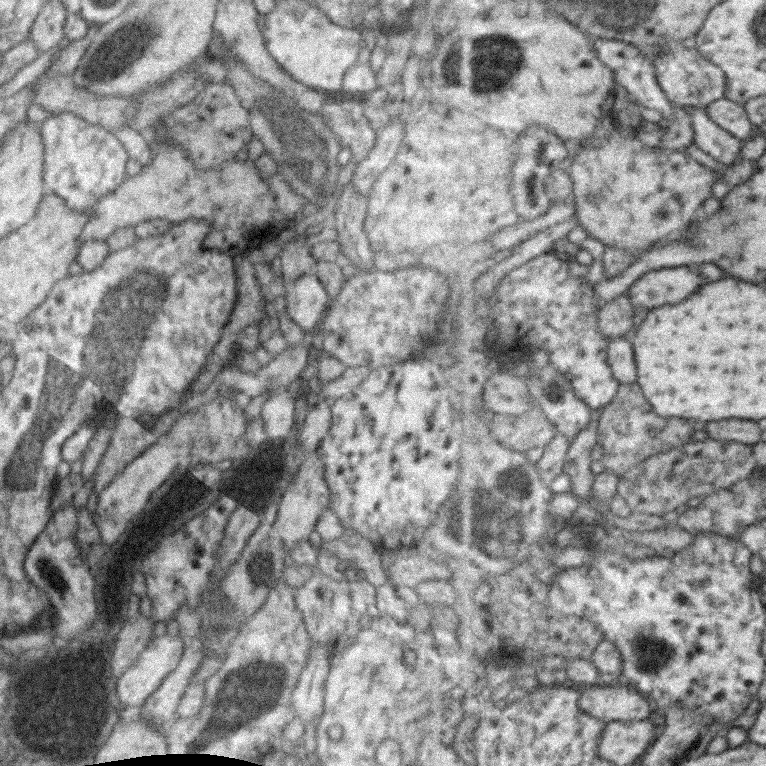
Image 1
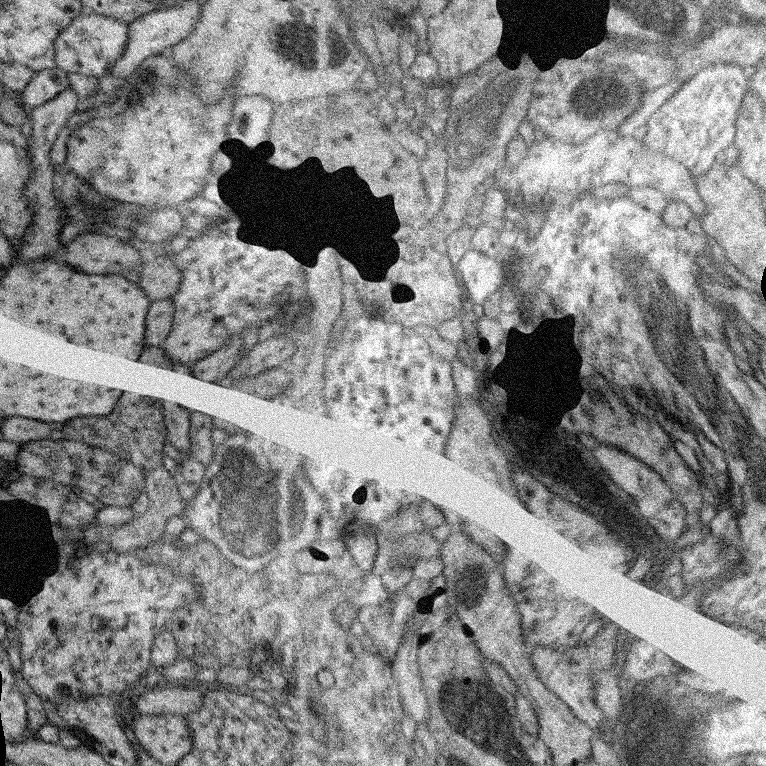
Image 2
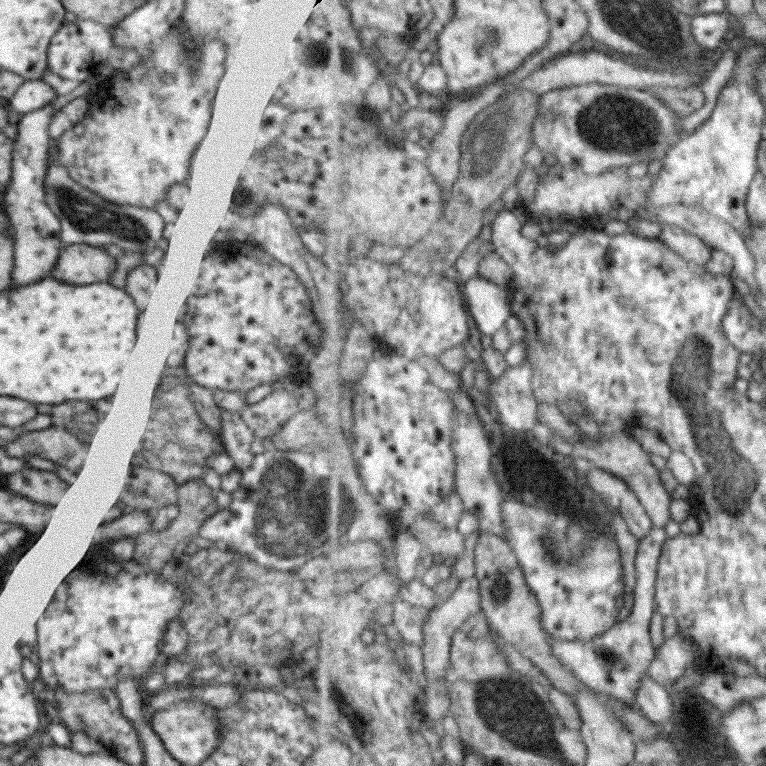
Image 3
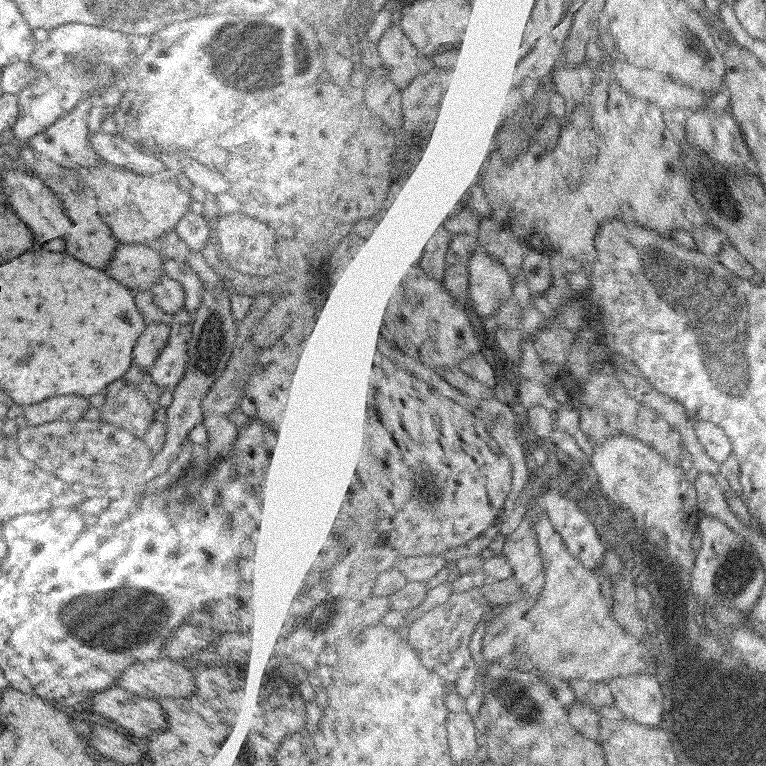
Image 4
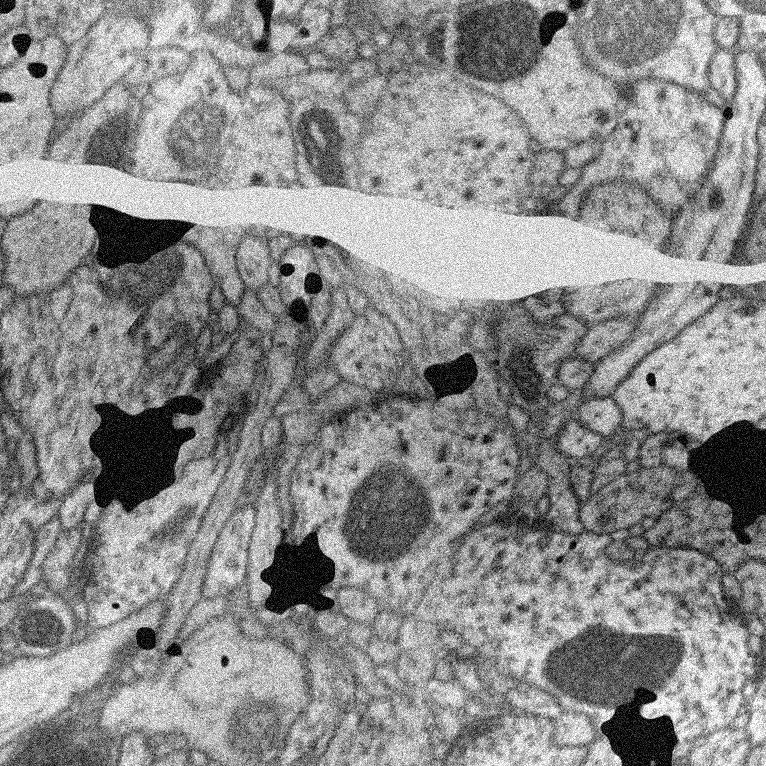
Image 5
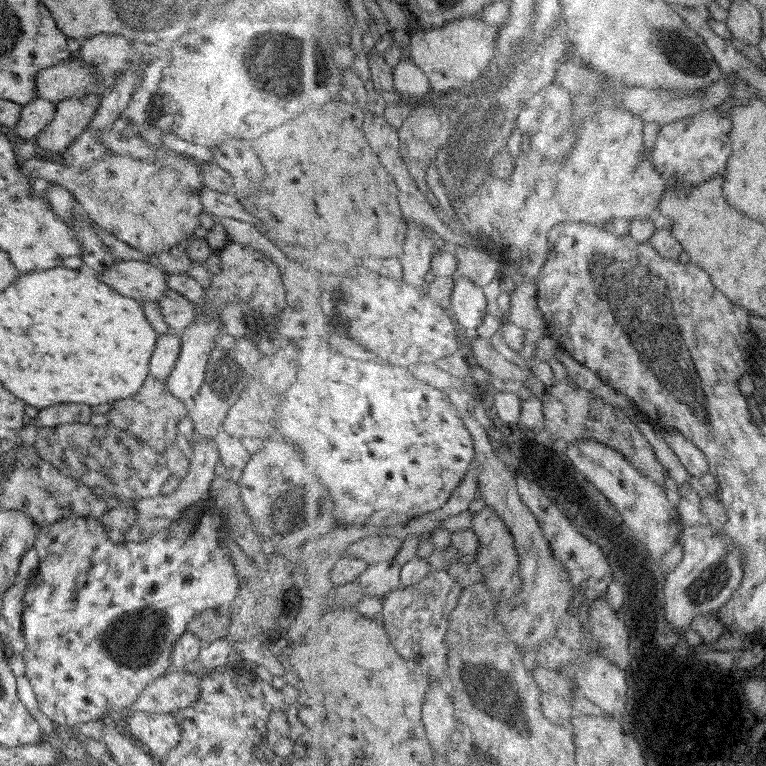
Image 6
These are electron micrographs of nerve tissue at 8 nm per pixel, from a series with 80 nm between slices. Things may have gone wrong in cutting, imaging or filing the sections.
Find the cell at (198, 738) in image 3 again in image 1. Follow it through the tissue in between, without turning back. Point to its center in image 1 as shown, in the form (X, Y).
(622, 743)

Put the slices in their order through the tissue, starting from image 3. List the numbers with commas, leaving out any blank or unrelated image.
3, 2, 1, 6, 4, 5

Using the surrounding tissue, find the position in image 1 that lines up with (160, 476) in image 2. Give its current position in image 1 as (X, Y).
(604, 485)

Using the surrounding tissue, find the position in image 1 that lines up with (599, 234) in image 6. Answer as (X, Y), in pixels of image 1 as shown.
(165, 234)

